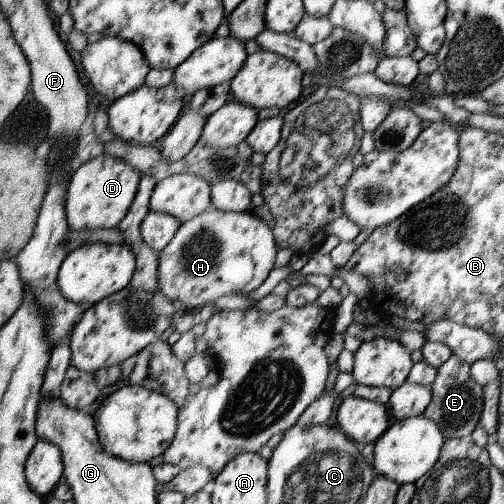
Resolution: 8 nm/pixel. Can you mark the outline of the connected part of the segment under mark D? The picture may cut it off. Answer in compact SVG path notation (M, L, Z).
M108 153L100 154L80 168L71 172L66 190L66 222L71 230L96 230L96 228L116 228L120 220L128 214L130 204L140 184L141 172L125 160Z

